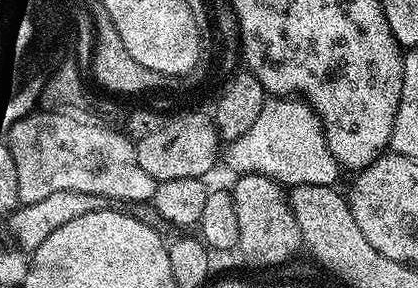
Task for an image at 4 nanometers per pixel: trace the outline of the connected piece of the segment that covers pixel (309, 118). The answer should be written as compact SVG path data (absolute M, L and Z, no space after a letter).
M298 97L274 101L260 109L256 125L252 125L244 137L225 144L224 167L225 163L235 176L266 175L287 189L300 185L332 187L339 182L340 168L326 144L322 119L309 103Z

